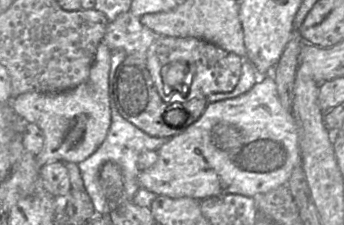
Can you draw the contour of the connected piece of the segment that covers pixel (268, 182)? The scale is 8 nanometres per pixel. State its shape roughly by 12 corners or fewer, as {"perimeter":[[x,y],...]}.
{"perimeter":[[272,75],[208,102],[138,175],[170,198],[257,197],[301,164]]}

